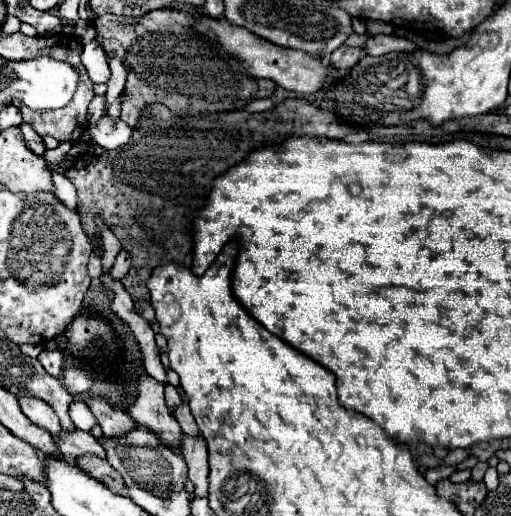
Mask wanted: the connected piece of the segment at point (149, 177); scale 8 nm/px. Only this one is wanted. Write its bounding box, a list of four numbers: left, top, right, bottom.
[65,98,357,302]

